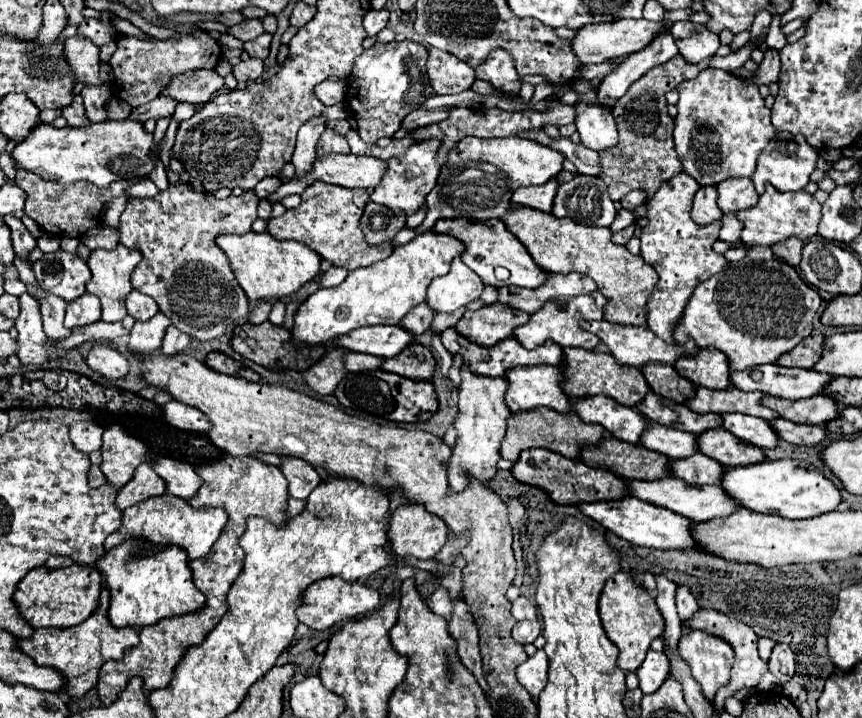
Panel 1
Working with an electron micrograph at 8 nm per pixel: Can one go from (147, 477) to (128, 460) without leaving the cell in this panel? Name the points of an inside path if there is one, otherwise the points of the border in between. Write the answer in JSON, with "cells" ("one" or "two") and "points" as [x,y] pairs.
{"cells":"two","points":[[118,490],[132,479],[136,469],[149,458]]}

